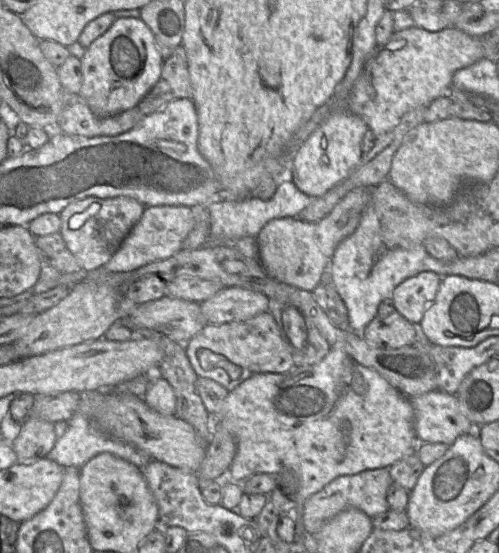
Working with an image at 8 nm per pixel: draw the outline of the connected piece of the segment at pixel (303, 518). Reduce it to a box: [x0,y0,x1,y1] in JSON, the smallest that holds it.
[299,468,392,536]

